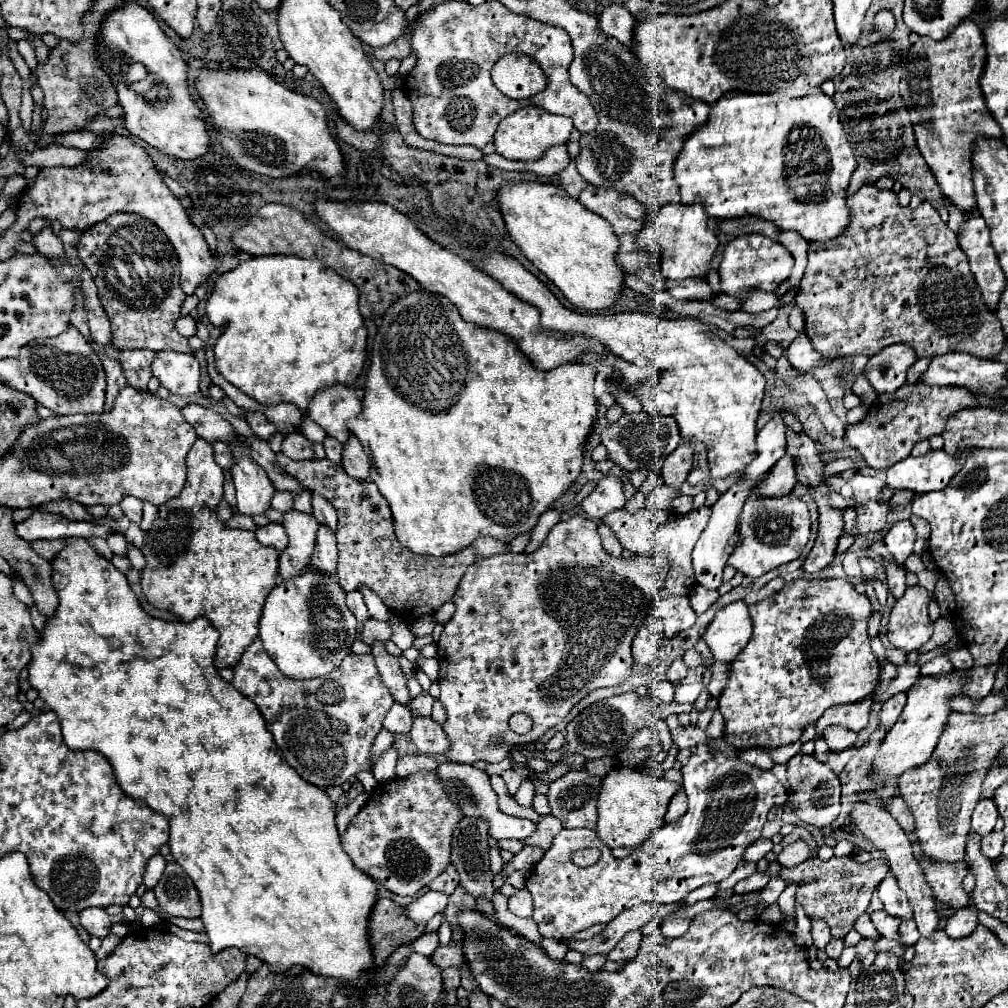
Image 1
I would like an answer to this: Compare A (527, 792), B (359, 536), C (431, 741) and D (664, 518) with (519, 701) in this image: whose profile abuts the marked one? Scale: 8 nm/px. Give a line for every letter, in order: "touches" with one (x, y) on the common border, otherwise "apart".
A: apart
B: touches (472, 564)
C: touches (447, 739)
D: touches (657, 565)

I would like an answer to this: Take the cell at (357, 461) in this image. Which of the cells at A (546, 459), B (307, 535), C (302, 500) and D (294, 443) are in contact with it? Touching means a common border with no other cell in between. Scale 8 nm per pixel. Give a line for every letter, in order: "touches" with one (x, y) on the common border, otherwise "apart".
A: touches (365, 450)
B: apart
C: apart
D: apart

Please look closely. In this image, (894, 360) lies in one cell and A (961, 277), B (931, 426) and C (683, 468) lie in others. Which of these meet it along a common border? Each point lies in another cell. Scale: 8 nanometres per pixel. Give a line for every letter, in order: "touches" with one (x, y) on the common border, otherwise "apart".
A: touches (897, 344)
B: touches (892, 392)
C: apart

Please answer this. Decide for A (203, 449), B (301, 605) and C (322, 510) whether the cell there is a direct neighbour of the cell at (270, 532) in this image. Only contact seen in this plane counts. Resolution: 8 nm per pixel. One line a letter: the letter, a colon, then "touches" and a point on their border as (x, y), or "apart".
A: touches (263, 544)
B: apart
C: apart

